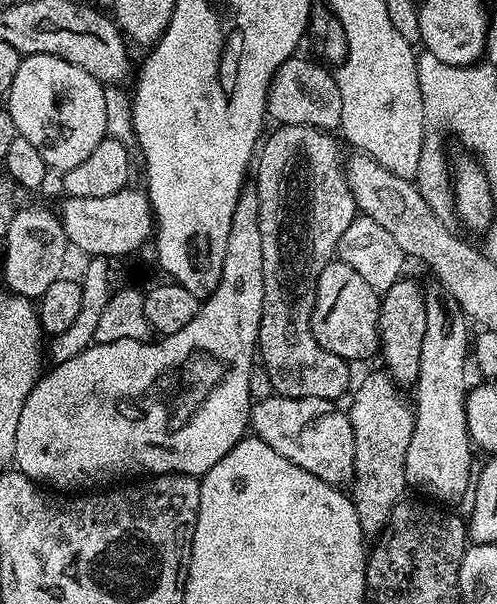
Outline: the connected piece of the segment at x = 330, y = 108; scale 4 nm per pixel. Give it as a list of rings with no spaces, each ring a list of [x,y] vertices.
[[[301,57],[289,58],[276,70],[269,85],[266,115],[280,125],[313,126],[334,131],[340,127],[343,112],[336,75],[326,65]]]

